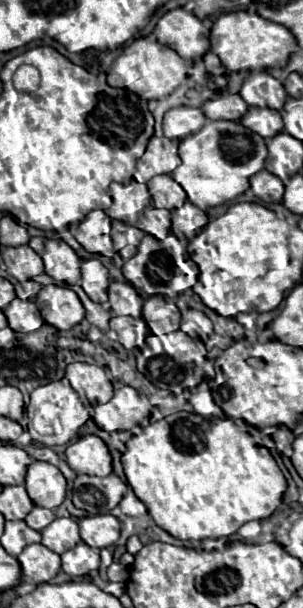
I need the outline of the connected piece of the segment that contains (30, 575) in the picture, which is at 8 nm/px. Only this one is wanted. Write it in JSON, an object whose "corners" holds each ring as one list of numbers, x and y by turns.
{"corners":[[40,543,28,545,18,555,18,561,22,567,24,579,32,583,46,583,52,577,56,577,56,573,60,571,60,555,56,555,54,551,50,551]]}

